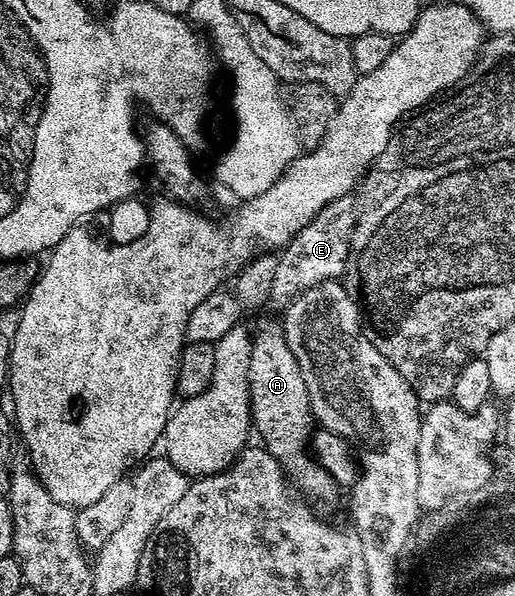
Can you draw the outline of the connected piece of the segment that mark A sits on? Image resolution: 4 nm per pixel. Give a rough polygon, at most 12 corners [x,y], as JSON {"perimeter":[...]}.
{"perimeter":[[277,319],[254,326],[255,433],[309,503],[337,484],[310,453],[312,401]]}

